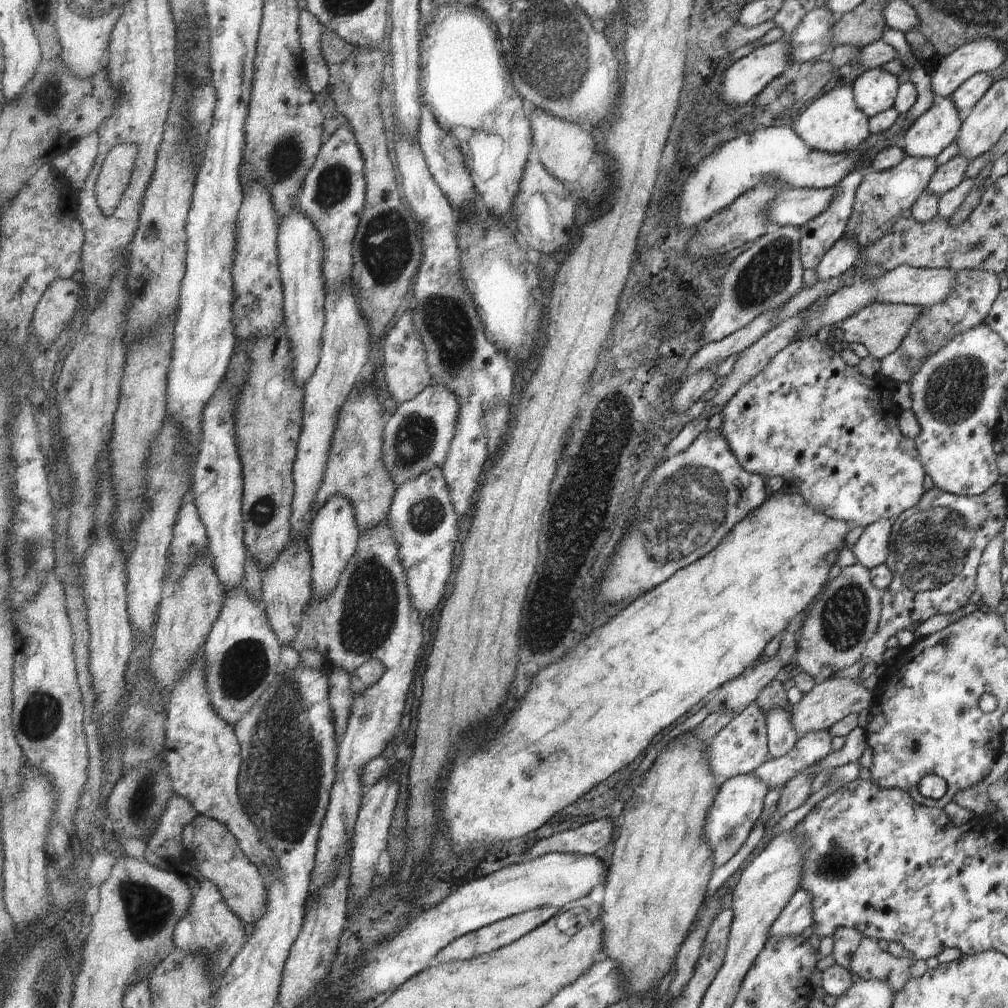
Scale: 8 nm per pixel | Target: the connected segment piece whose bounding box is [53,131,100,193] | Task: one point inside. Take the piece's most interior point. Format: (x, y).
(77, 163)

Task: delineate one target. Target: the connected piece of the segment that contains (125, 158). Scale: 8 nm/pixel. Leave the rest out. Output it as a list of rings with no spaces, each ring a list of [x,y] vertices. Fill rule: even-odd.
[[[116,146],[109,150],[96,186],[96,197],[105,214],[113,214],[129,186],[138,149]]]

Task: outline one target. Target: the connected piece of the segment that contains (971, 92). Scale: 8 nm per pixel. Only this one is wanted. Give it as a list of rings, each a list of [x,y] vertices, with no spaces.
[[[975,73],[953,90],[948,97],[959,112],[959,119],[969,114],[993,81],[993,76],[989,73]]]

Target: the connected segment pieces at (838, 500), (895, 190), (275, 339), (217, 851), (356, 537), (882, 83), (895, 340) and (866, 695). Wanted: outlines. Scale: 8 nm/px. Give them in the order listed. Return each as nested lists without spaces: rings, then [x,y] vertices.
[[[815,335],[809,336],[809,338],[793,341],[785,348],[778,350],[759,374],[753,376],[731,396],[721,410],[723,422],[718,430],[721,430],[721,434],[728,440],[728,446],[744,470],[751,474],[759,474],[759,476],[779,476],[779,478],[783,478],[785,486],[795,487],[809,508],[817,510],[819,514],[825,514],[827,518],[837,518],[837,520],[845,522],[851,529],[856,526],[865,528],[868,524],[881,520],[881,518],[894,520],[898,514],[915,506],[923,494],[925,473],[919,462],[914,442],[905,437],[897,428],[897,416],[901,409],[891,400],[896,385],[894,381],[886,379],[882,374],[875,374],[872,378],[867,378],[859,373],[857,366],[847,365],[838,353],[831,349],[828,342],[819,342]]]
[[[905,157],[889,170],[873,171],[869,176],[862,177],[854,192],[851,216],[844,224],[845,236],[851,236],[855,240],[858,252],[889,232],[893,222],[900,218],[901,212],[910,208],[926,188],[935,170],[935,158]]]
[[[287,326],[277,330],[271,338],[259,338],[249,346],[252,355],[253,374],[249,374],[249,382],[243,386],[238,399],[236,413],[237,446],[244,463],[244,541],[249,556],[261,570],[267,572],[269,566],[281,558],[285,548],[292,540],[292,510],[296,496],[294,482],[294,464],[297,458],[301,432],[304,429],[304,400],[306,384],[299,384],[293,376],[292,342],[287,334]]]
[[[199,815],[183,831],[185,854],[183,862],[196,867],[201,874],[220,887],[225,902],[243,922],[259,922],[269,910],[267,880],[260,868],[240,848],[236,835],[224,822],[205,815]]]
[[[332,496],[329,502],[318,510],[316,521],[313,522],[313,534],[309,534],[308,540],[313,561],[313,597],[310,604],[315,604],[315,600],[321,598],[329,598],[329,594],[337,590],[345,570],[349,568],[349,562],[353,562],[356,557],[361,533],[357,526],[356,510],[349,498]]]
[[[879,67],[865,69],[851,86],[855,106],[871,118],[893,106],[898,85],[895,75]]]
[[[869,303],[858,309],[850,317],[838,322],[836,328],[838,337],[846,343],[861,344],[871,358],[881,360],[897,350],[899,342],[903,340],[909,326],[915,322],[915,318],[921,314],[923,306],[893,303]]]
[[[830,678],[814,684],[811,690],[801,695],[801,700],[792,706],[789,715],[789,724],[795,728],[797,737],[807,734],[807,732],[817,732],[817,730],[828,730],[837,720],[841,720],[847,714],[858,714],[867,711],[871,706],[872,692],[863,688],[861,681],[851,680],[851,678]]]

